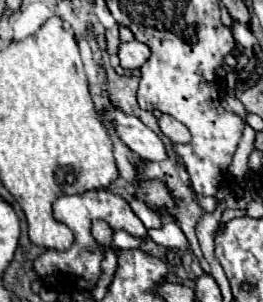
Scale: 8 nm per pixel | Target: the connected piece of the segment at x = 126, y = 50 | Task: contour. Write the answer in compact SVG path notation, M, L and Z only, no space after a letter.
M140 41L120 43L118 57L120 57L120 65L124 69L140 69L150 57L150 47L140 43Z

